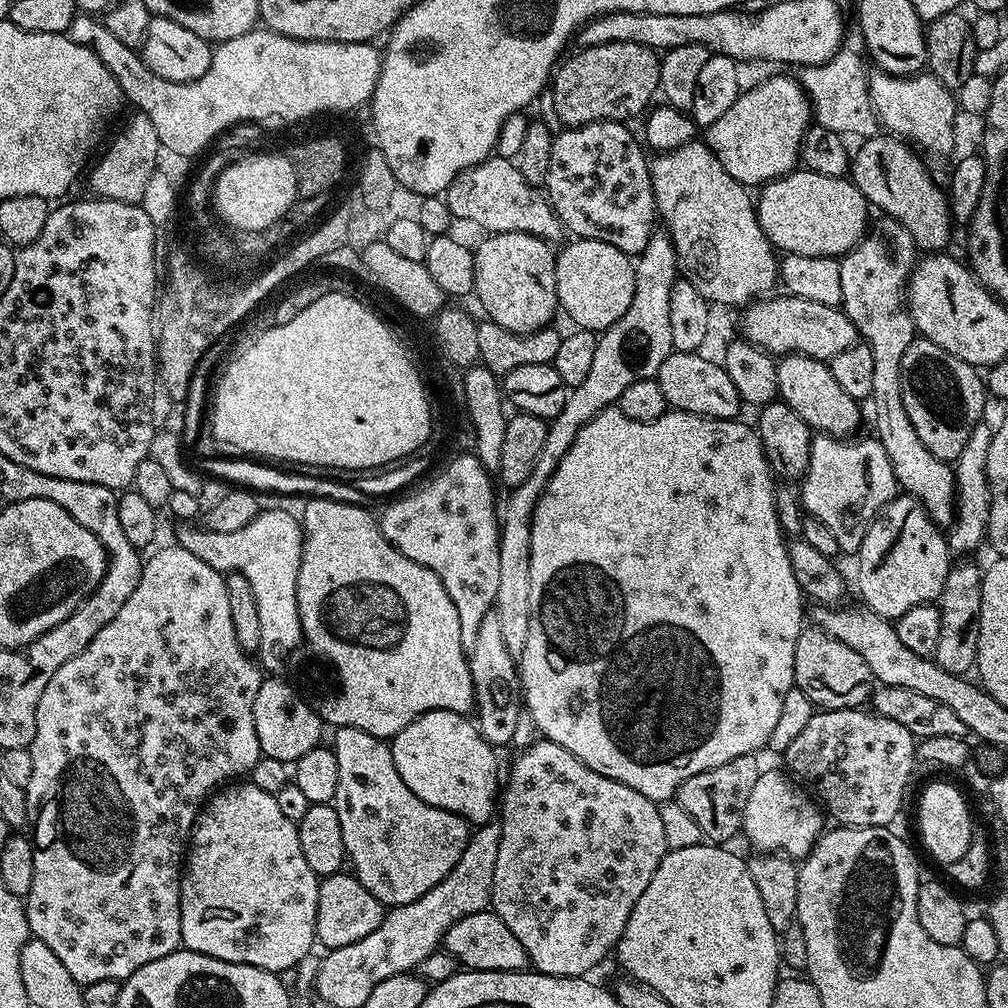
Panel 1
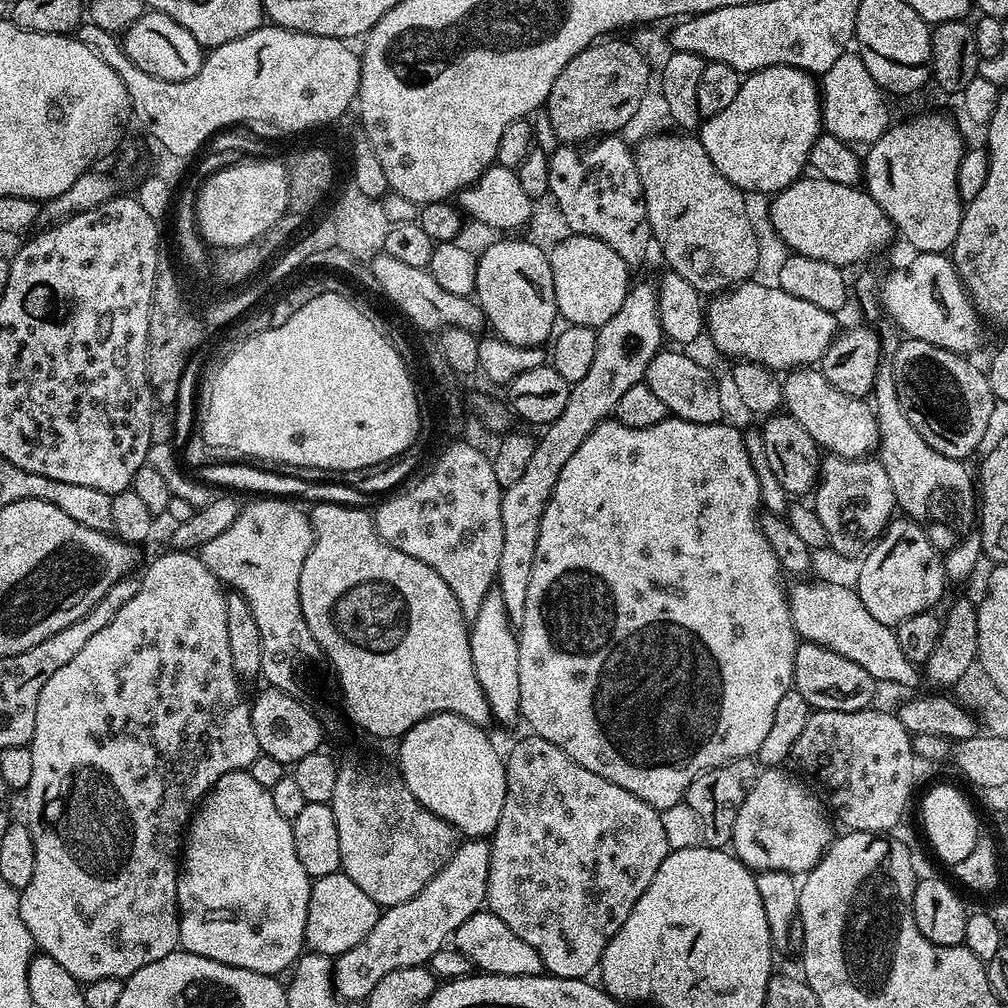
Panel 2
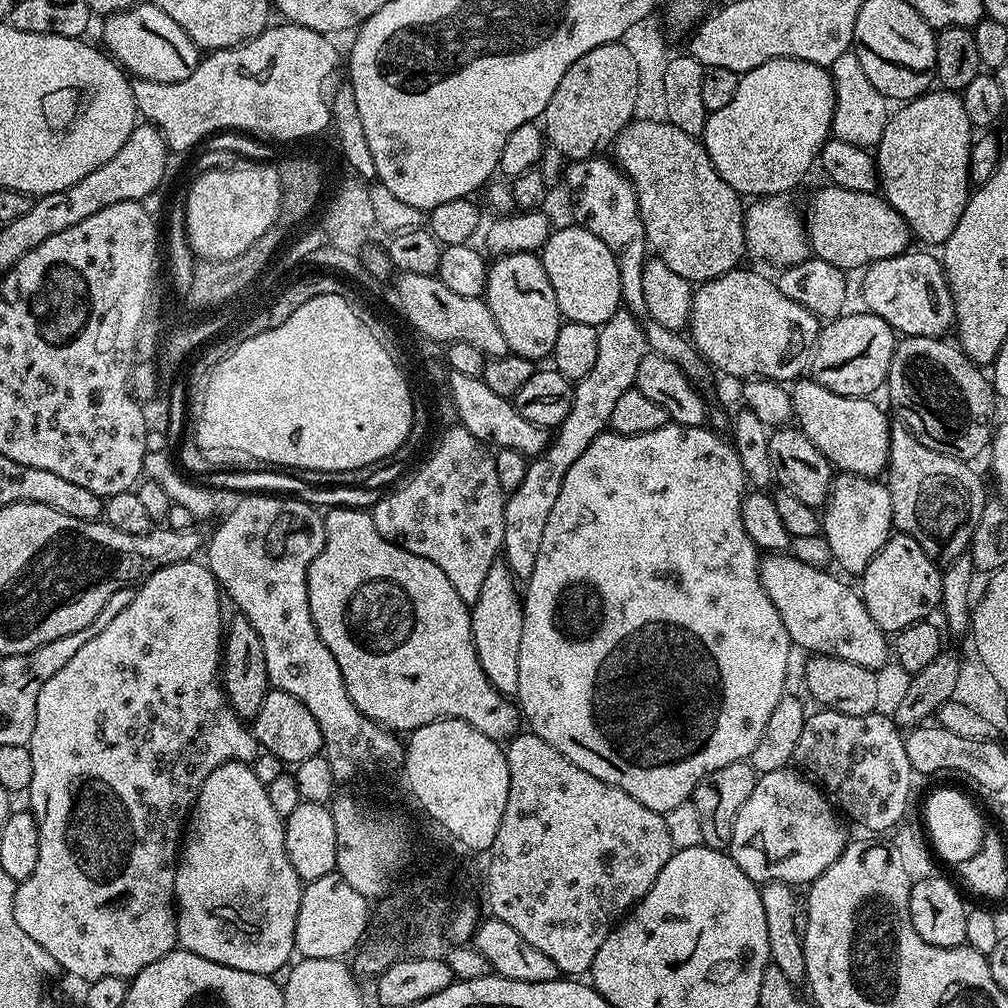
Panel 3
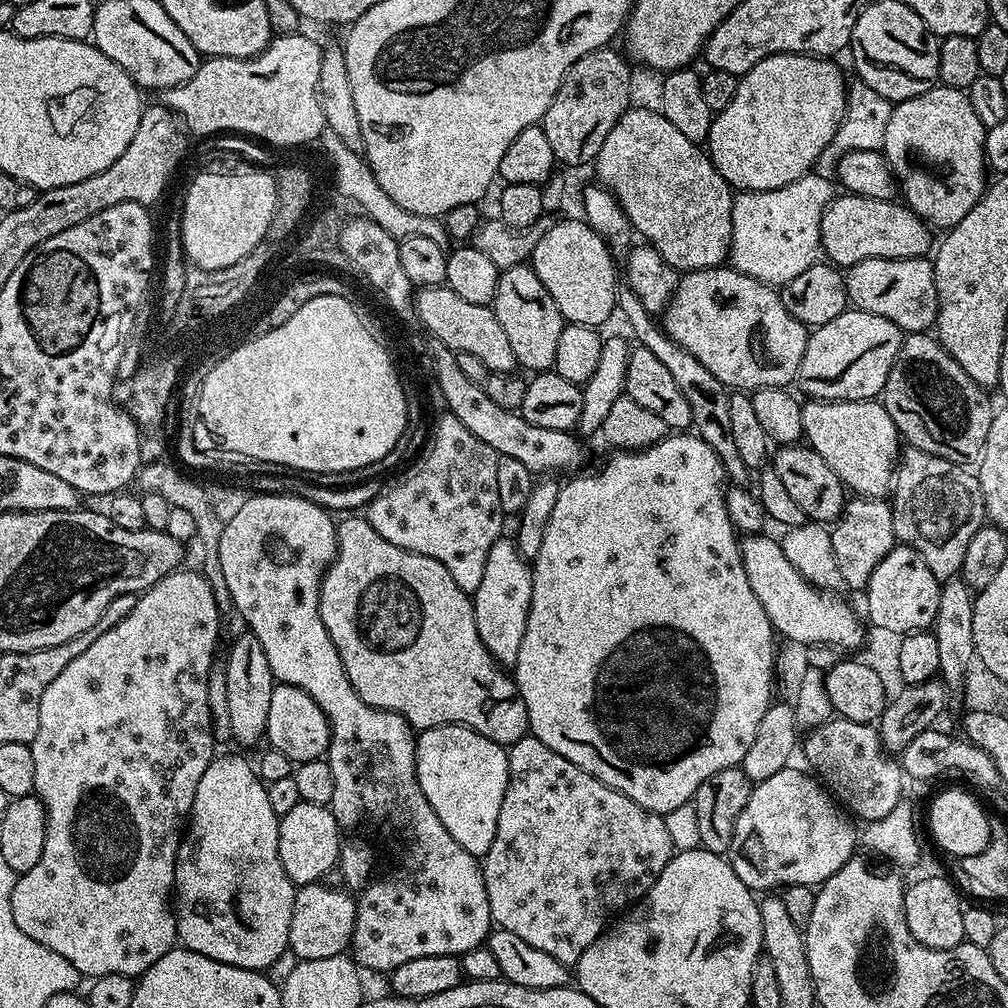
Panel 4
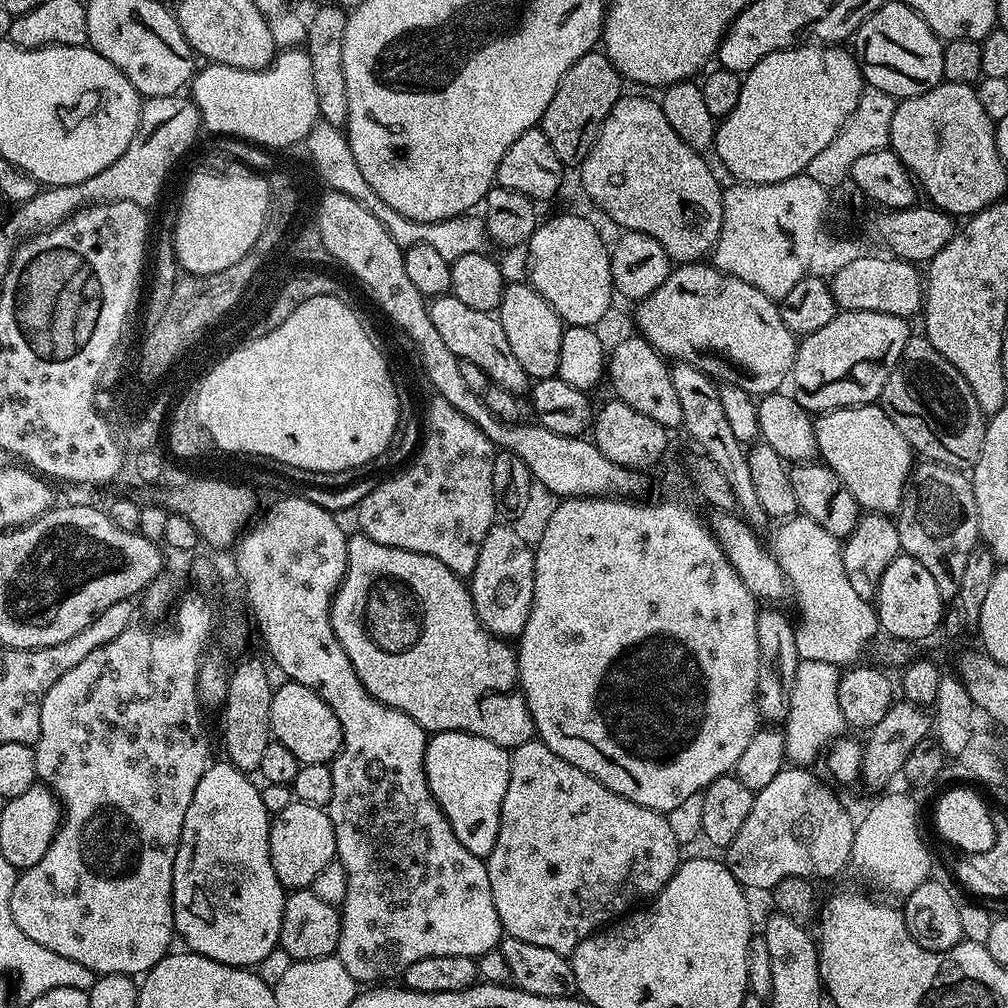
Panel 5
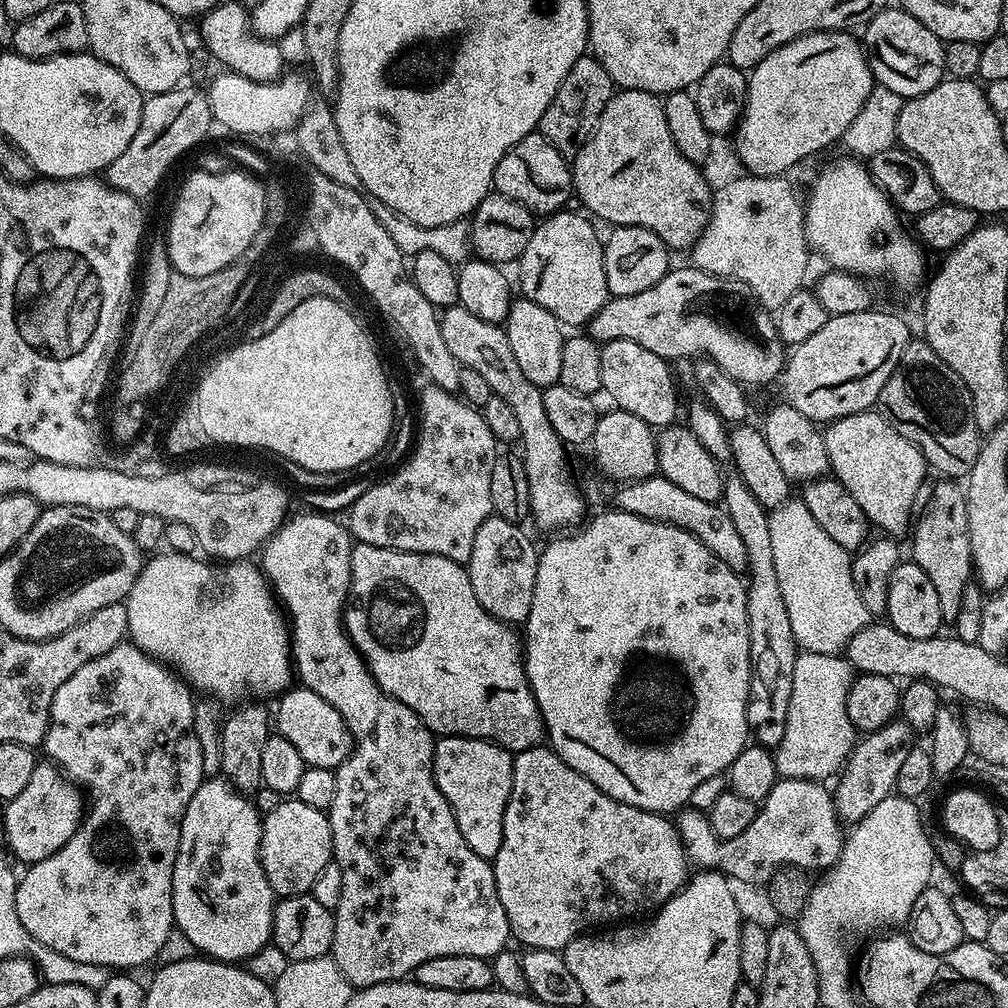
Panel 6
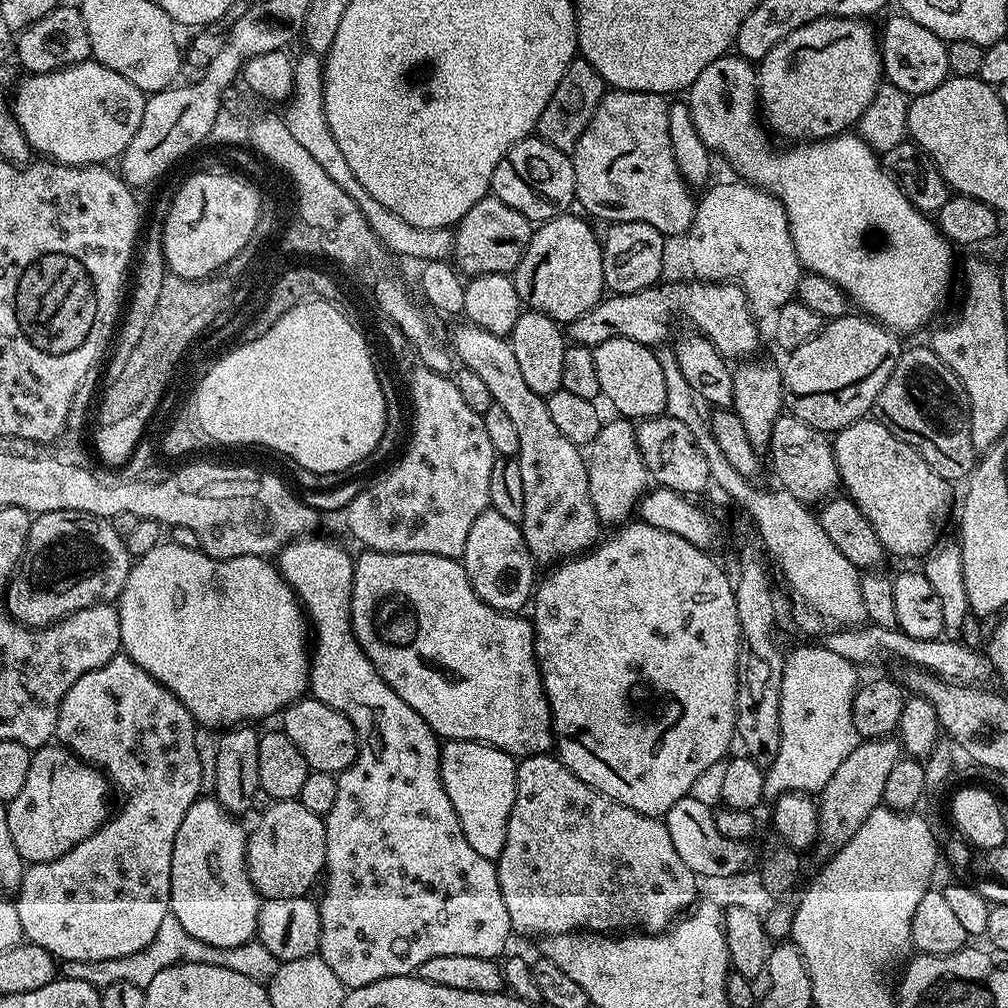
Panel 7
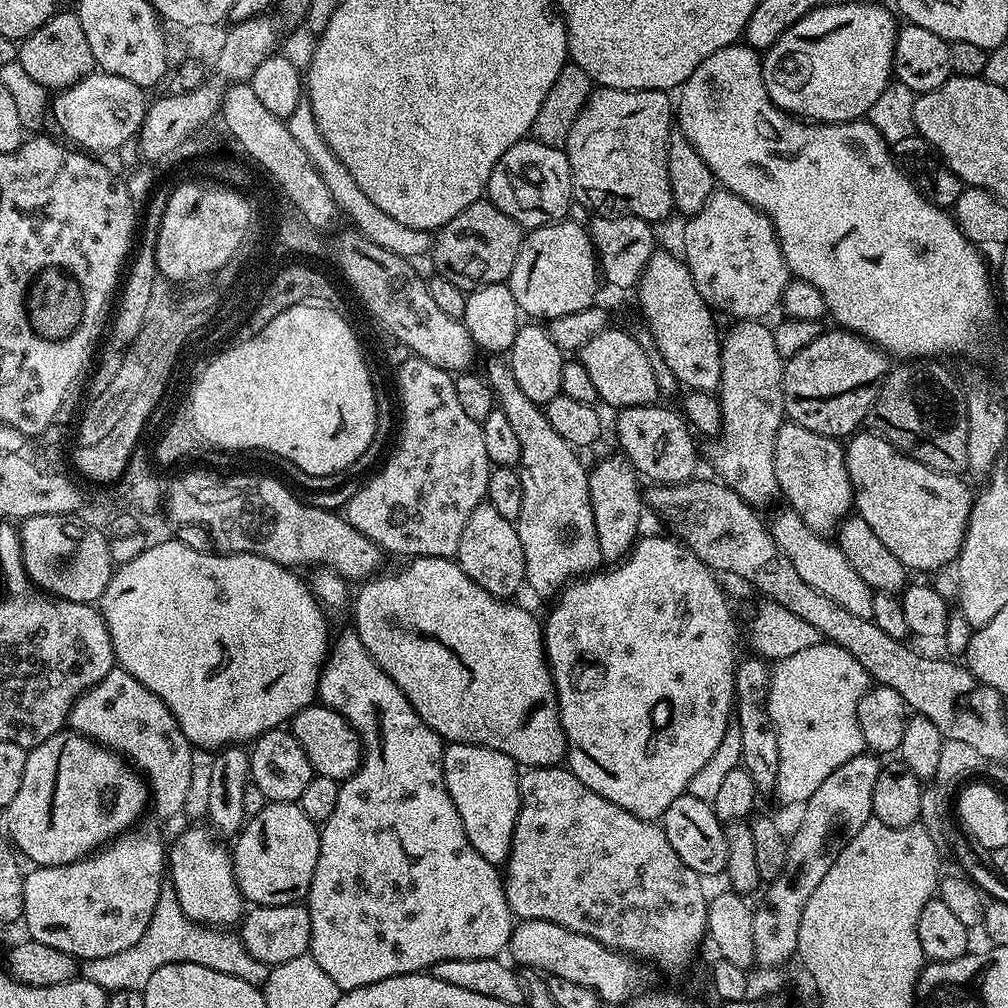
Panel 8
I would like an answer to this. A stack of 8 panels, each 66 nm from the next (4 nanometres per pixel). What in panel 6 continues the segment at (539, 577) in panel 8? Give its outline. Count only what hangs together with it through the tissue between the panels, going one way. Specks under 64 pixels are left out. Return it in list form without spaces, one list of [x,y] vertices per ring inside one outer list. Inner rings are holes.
[[[459,306],[443,309],[440,312],[440,325],[446,347],[454,353],[454,358],[458,358],[461,366],[482,374],[482,378],[486,378],[486,383],[490,385],[492,395],[502,398],[502,402],[510,402],[510,407],[514,409],[520,431],[519,443],[524,444],[522,455],[526,478],[530,482],[531,519],[536,519],[538,527],[552,532],[548,534],[575,529],[586,516],[585,497],[577,485],[577,489],[572,485],[572,476],[568,473],[568,456],[564,453],[566,445],[558,438],[558,434],[554,434],[554,426],[550,426],[550,420],[546,418],[546,408],[542,406],[544,393],[519,368],[503,327],[482,322],[482,318]]]

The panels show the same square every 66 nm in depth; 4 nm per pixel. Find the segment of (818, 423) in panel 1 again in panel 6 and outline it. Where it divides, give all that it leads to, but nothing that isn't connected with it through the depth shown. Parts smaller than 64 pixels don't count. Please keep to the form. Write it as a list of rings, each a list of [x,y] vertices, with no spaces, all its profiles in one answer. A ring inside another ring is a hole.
[[[876,410],[838,418],[823,429],[822,435],[831,475],[838,482],[842,482],[846,490],[850,490],[854,502],[862,506],[862,514],[866,514],[869,525],[873,529],[881,528],[884,531],[881,533],[892,538],[899,537],[899,532],[907,533],[914,520],[914,509],[917,507],[916,495],[924,484],[926,465],[923,454],[910,441],[902,438],[902,434],[898,434],[898,430],[894,430],[894,426],[890,426],[890,422],[886,422],[886,418]]]

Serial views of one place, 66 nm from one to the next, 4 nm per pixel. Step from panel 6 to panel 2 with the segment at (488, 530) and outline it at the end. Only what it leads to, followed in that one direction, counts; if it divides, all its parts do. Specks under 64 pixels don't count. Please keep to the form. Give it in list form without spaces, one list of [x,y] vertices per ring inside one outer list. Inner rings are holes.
[[[493,590],[486,594],[482,601],[478,614],[470,621],[468,629],[468,645],[470,646],[470,658],[474,662],[474,674],[478,678],[478,686],[482,686],[482,694],[486,694],[486,702],[492,711],[493,721],[498,725],[512,724],[521,719],[520,691],[518,690],[518,636],[514,631],[514,625],[510,622],[506,606],[502,603],[502,594]]]

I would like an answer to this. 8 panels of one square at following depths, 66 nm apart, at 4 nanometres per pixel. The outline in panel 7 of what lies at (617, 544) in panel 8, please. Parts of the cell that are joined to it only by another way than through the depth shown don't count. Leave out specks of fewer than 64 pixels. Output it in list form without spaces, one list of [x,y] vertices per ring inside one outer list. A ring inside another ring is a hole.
[[[615,418],[609,422],[601,423],[594,442],[590,442],[583,449],[584,465],[586,466],[586,478],[588,479],[588,489],[590,490],[590,502],[594,506],[594,514],[600,520],[601,525],[620,526],[629,519],[628,516],[637,511],[640,503],[640,497],[650,488],[650,477],[646,462],[639,450],[636,441],[636,429],[633,421],[627,418]]]

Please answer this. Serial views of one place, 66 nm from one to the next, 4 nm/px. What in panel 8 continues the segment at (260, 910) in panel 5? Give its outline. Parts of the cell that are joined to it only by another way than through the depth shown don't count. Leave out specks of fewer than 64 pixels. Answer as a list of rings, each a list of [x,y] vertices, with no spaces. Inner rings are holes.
[[[188,827],[192,828],[186,829],[177,838],[176,845],[170,848],[170,864],[176,867],[174,891],[182,910],[193,920],[209,926],[239,925],[246,911],[246,901],[234,876],[231,851],[223,848],[219,844],[221,841],[207,827]]]

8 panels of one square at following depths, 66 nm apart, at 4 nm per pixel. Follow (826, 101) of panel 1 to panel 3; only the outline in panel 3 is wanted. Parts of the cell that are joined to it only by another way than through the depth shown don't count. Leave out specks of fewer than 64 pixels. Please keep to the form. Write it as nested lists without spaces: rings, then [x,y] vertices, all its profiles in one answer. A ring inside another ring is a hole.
[[[849,50],[842,54],[830,66],[836,105],[832,119],[832,136],[842,142],[850,142],[859,148],[871,149],[879,144],[882,134],[886,130],[886,122],[890,115],[890,101],[883,96],[866,78],[866,70],[862,70],[862,62],[858,62],[855,51]]]

